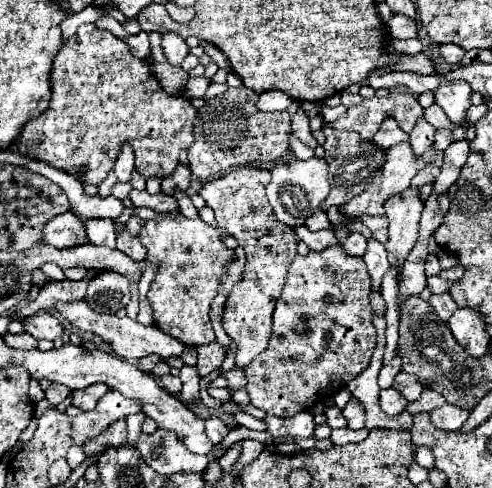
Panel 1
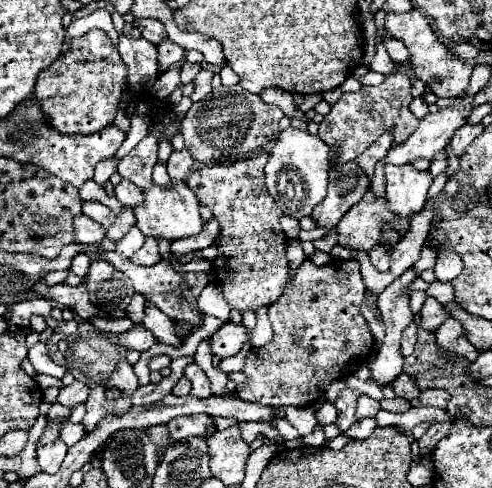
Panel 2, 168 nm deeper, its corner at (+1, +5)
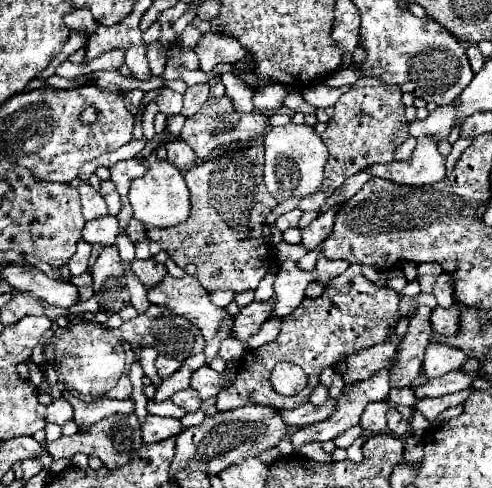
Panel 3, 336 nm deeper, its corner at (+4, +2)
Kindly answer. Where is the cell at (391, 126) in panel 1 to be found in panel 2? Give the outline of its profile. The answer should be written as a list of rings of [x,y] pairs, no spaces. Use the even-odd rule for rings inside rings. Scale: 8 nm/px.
[[[391,131],[381,133],[381,135],[377,137],[377,141],[357,157],[359,167],[361,167],[369,177],[371,177],[371,173],[373,173],[375,161],[379,161],[379,157],[383,157],[383,153],[387,153],[387,149],[389,149],[389,145],[391,145],[391,141],[393,141],[391,137],[393,137]]]

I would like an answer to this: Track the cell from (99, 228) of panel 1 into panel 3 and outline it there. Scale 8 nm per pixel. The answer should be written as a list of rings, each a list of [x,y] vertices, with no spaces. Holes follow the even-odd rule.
[[[82,182],[78,186],[78,192],[80,192],[80,202],[82,202],[82,216],[84,220],[92,220],[96,216],[106,216],[108,210],[106,210],[106,204],[104,204],[104,198],[98,194],[98,190],[94,190],[88,182]]]

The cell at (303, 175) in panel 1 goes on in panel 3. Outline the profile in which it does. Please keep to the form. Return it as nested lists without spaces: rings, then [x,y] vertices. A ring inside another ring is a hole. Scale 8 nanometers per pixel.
[[[288,122],[278,128],[270,128],[264,136],[266,164],[264,164],[264,184],[268,192],[278,200],[276,212],[270,214],[270,220],[294,210],[304,196],[314,194],[324,176],[324,166],[328,160],[328,148],[324,146],[320,134],[308,124]]]

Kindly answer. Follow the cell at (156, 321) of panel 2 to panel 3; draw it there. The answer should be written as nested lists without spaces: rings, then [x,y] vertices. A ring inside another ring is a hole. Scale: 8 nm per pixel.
[[[126,270],[126,284],[128,284],[128,292],[130,292],[130,304],[138,312],[146,312],[148,306],[150,306],[146,288],[140,284],[140,280],[136,280],[136,276],[134,276],[132,270]]]

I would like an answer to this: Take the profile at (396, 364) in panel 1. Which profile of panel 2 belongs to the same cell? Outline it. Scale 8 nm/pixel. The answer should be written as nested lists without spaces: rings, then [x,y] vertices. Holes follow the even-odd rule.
[[[411,323],[411,325],[403,331],[403,337],[401,337],[401,355],[403,355],[403,357],[411,355],[415,343],[417,343],[417,327]]]

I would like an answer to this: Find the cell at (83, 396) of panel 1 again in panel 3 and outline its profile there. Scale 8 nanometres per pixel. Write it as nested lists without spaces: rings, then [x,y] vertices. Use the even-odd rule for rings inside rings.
[[[58,398],[54,400],[48,410],[46,410],[46,422],[52,422],[52,424],[60,424],[64,426],[68,420],[74,418],[74,410],[72,406],[64,400],[64,398]]]

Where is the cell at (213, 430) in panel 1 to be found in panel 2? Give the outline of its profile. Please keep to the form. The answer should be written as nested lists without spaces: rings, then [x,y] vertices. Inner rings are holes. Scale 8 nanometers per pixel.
[[[187,415],[187,417],[177,417],[167,423],[171,433],[175,433],[175,441],[181,441],[185,437],[195,437],[203,435],[207,431],[215,431],[215,419],[209,415]]]

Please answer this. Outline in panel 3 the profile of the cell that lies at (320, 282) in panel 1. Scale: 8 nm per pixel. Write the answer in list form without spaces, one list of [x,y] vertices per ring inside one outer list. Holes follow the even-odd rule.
[[[352,264],[342,276],[334,278],[330,282],[330,286],[324,290],[324,294],[316,300],[310,300],[310,298],[304,298],[302,304],[290,314],[290,316],[284,316],[282,318],[282,328],[280,328],[280,334],[276,340],[268,342],[268,344],[262,344],[260,348],[256,350],[248,350],[242,358],[240,358],[240,364],[238,364],[238,376],[236,376],[236,382],[222,390],[218,394],[218,412],[228,412],[228,410],[234,410],[242,404],[272,404],[280,410],[294,410],[302,404],[308,402],[308,396],[312,394],[312,388],[316,388],[316,384],[320,382],[320,372],[322,368],[326,366],[334,366],[340,356],[350,356],[352,352],[360,350],[360,348],[370,348],[372,344],[380,344],[384,342],[388,336],[390,336],[390,330],[398,324],[400,320],[400,314],[398,314],[398,304],[400,304],[400,296],[390,290],[388,286],[378,286],[374,282],[370,282],[358,264]],[[278,362],[292,362],[292,364],[298,364],[302,366],[302,370],[306,372],[308,376],[308,386],[306,390],[302,390],[300,394],[296,396],[290,396],[290,398],[284,398],[282,394],[278,394],[272,384],[270,384],[270,372],[272,368],[278,364]]]

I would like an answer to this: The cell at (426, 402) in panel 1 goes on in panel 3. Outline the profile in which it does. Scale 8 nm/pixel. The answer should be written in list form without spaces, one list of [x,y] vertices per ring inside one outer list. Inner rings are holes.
[[[464,390],[464,392],[440,396],[440,398],[424,398],[424,400],[418,400],[416,410],[420,410],[430,424],[434,424],[434,420],[436,420],[444,410],[462,404],[462,402],[468,398],[468,394],[472,394],[472,392],[474,392],[474,390]]]

